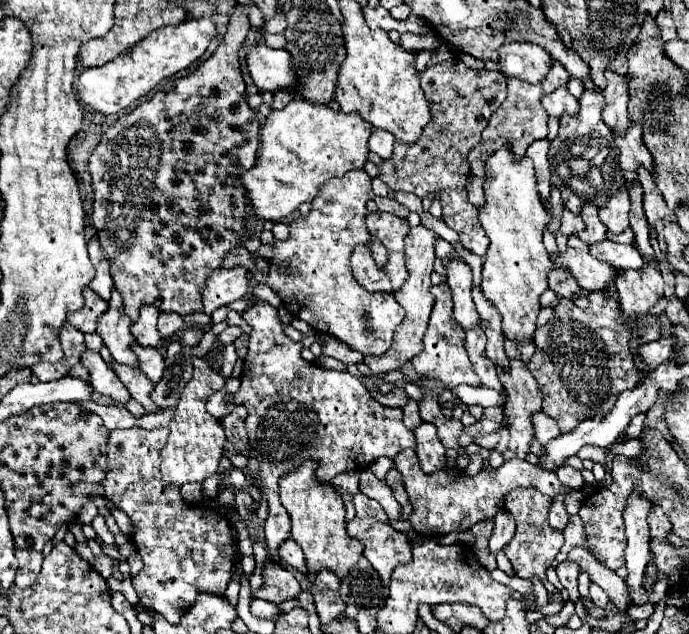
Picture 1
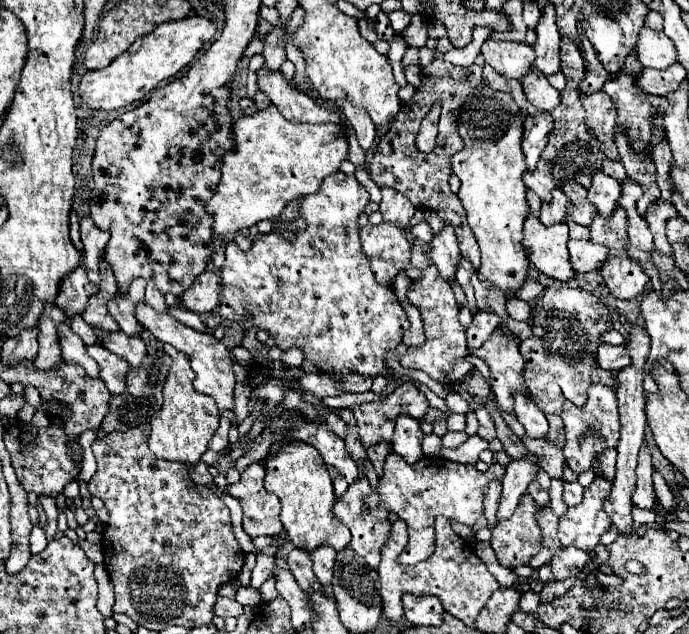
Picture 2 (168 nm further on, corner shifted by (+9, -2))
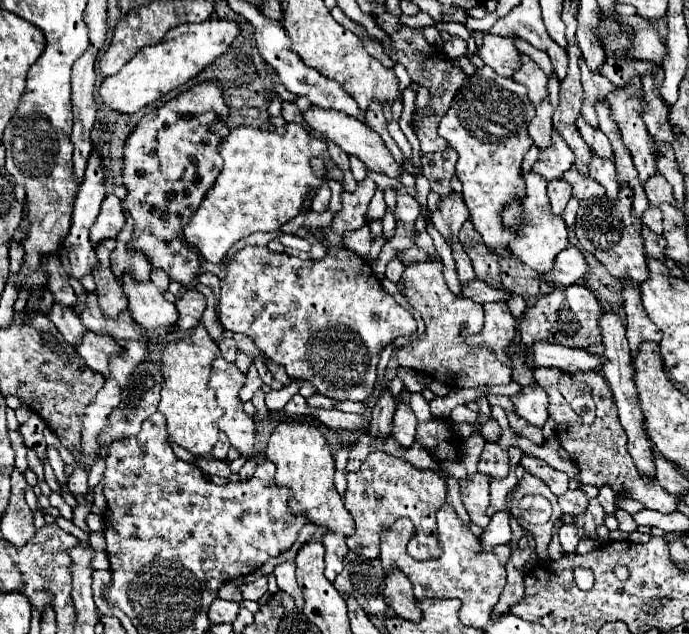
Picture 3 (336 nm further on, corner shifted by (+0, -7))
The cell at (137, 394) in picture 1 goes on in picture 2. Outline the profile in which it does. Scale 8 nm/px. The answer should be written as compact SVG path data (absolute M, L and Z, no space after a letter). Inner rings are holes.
M102 344L86 346L88 354L98 362L100 366L100 378L104 380L106 388L112 394L122 394L126 390L126 372L130 370L130 364L122 360L120 356L114 356L110 350L106 350Z

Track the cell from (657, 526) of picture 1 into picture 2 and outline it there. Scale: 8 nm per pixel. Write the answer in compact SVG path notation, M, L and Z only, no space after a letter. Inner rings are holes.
M644 440L642 444L642 452L638 454L638 466L636 466L636 490L634 490L634 504L638 508L644 510L652 510L654 502L656 502L656 494L654 494L654 486L652 486L652 454L650 454L650 446Z

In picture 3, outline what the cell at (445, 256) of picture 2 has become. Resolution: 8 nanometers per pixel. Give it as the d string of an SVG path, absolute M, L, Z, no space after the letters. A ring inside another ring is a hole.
M453 193L451 197L447 199L441 199L439 203L439 211L433 213L431 221L433 221L433 227L443 235L443 239L451 245L451 237L459 233L463 221L469 217L469 211L465 209L465 203L463 199Z

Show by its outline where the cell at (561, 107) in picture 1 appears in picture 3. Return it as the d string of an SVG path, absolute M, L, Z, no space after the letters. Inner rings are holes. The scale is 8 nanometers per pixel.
M523 55L523 65L515 73L515 81L527 87L529 99L535 107L547 99L547 75L527 55Z

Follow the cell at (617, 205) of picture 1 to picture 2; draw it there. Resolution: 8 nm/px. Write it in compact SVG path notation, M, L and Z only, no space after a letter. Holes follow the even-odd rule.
M602 170L592 174L588 198L598 208L600 216L604 216L604 218L612 216L612 210L618 204L618 196L620 196L620 182L616 178L604 174Z

